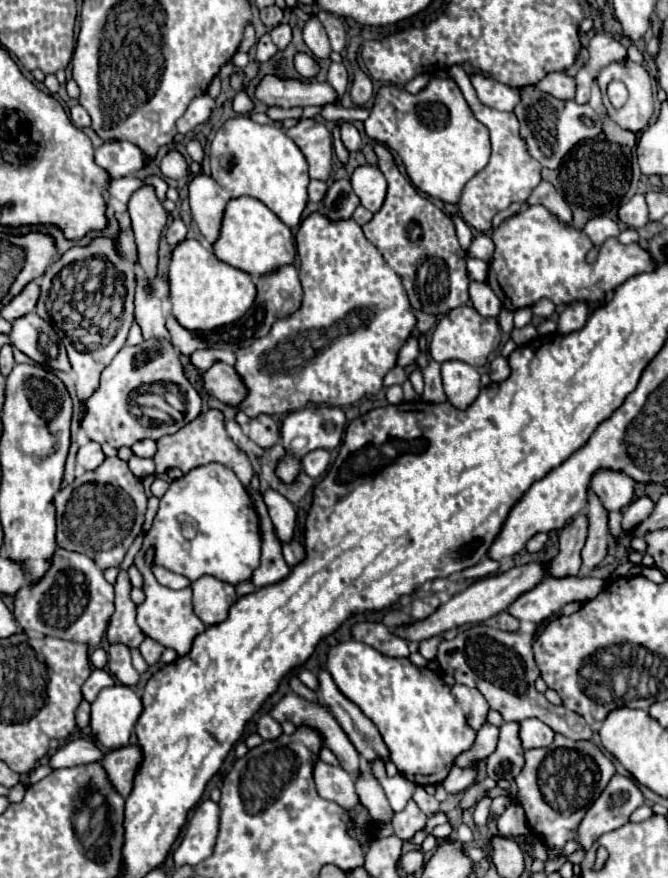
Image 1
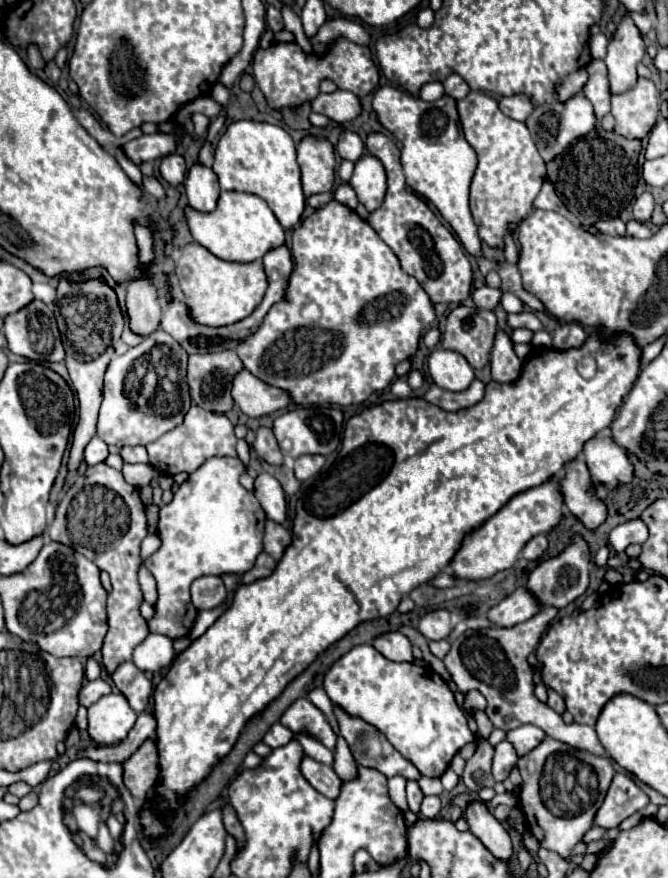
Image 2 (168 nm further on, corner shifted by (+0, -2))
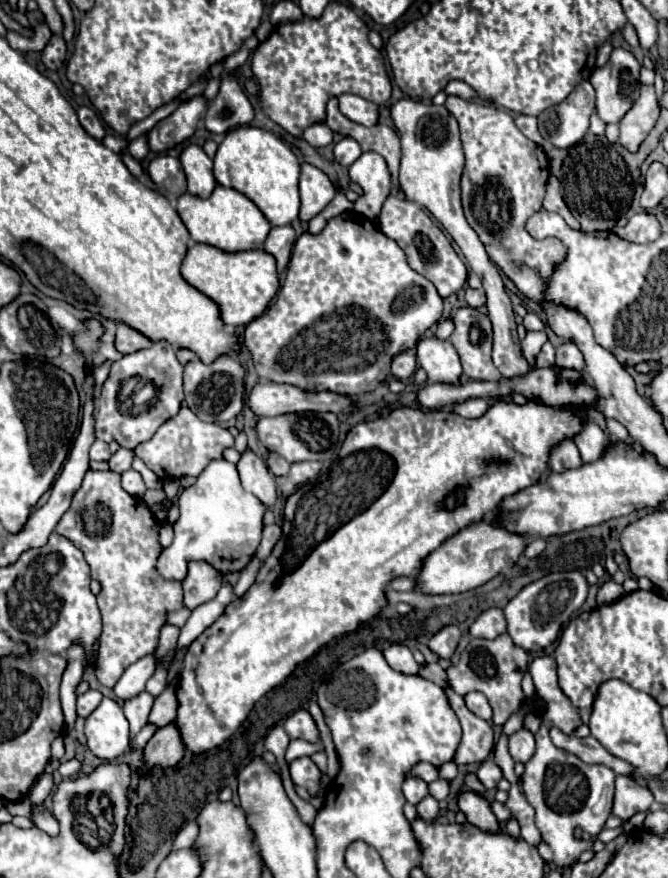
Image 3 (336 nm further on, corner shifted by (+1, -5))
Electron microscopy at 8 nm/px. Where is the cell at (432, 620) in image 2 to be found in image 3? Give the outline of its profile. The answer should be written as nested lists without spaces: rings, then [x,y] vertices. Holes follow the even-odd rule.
[[[452,624],[444,626],[442,630],[438,630],[428,640],[428,648],[432,652],[436,652],[438,656],[442,656],[442,658],[450,658],[454,654],[454,650],[456,650],[458,642],[460,642],[460,636],[462,636],[462,632],[460,632],[458,626],[452,626]]]

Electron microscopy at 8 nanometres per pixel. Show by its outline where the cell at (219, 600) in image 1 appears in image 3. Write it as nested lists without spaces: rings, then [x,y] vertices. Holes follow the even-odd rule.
[[[190,562],[188,576],[182,582],[184,588],[184,606],[194,610],[200,604],[214,600],[214,594],[220,590],[220,572],[216,572],[206,562]]]

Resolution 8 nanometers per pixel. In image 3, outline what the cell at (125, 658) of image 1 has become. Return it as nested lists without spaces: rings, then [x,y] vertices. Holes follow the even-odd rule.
[[[144,690],[144,692],[136,694],[134,698],[128,698],[128,700],[122,704],[124,714],[126,714],[128,722],[130,722],[130,736],[132,736],[132,738],[142,730],[142,726],[146,726],[148,712],[150,712],[150,708],[152,708],[152,702],[154,702],[154,698]]]

